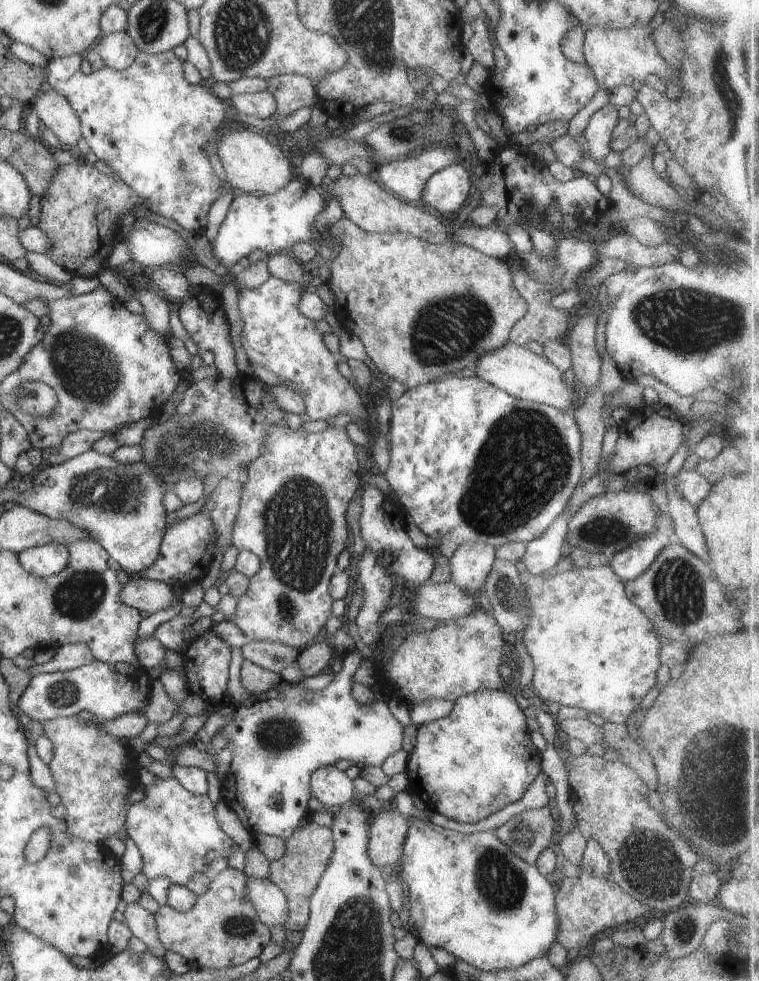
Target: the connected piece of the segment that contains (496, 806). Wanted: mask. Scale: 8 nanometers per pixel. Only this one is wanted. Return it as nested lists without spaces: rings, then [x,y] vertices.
[[[503,689],[479,690],[458,698],[453,703],[453,710],[448,714],[448,716],[444,716],[443,718],[417,727],[418,742],[416,742],[414,750],[412,750],[408,756],[408,767],[406,770],[409,788],[414,794],[420,797],[427,809],[463,824],[474,824],[484,818],[489,818],[491,815],[502,810],[502,808],[506,808],[506,806],[517,802],[522,798],[522,796],[524,796],[526,790],[528,790],[528,786],[536,780],[536,776],[542,772],[542,754],[534,747],[534,744],[532,744],[530,736],[531,731],[527,726],[526,720],[526,716],[524,716],[524,712],[518,706],[515,698]]]

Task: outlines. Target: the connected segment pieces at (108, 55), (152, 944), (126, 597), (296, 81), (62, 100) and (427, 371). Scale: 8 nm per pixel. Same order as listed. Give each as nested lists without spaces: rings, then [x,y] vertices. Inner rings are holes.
[[[116,32],[103,35],[94,46],[102,57],[105,67],[122,71],[131,66],[139,51],[127,32]]]
[[[128,904],[124,911],[126,925],[130,928],[132,935],[142,941],[148,952],[162,958],[166,950],[159,940],[156,920],[154,915],[145,910],[139,904]]]
[[[130,578],[122,586],[120,600],[122,604],[136,608],[139,612],[148,612],[150,615],[180,602],[172,586],[156,580],[138,578]]]
[[[284,74],[272,76],[266,82],[268,82],[266,91],[268,94],[272,94],[272,97],[276,100],[276,112],[274,112],[273,118],[279,116],[285,118],[298,109],[314,108],[320,103],[316,97],[312,80],[308,80],[306,76]]]
[[[58,90],[40,92],[32,103],[36,116],[60,141],[60,147],[75,147],[81,138],[81,125],[68,98]]]
[[[345,217],[332,224],[332,226],[328,226],[328,233],[328,240],[338,242],[338,250],[328,263],[330,280],[327,282],[330,290],[334,292],[334,296],[336,297],[334,305],[335,313],[341,318],[344,328],[360,338],[367,353],[365,357],[367,361],[375,364],[380,372],[389,376],[390,380],[398,380],[400,384],[404,384],[406,390],[414,389],[423,383],[429,383],[434,380],[438,381],[438,378],[443,375],[458,373],[464,368],[472,366],[472,364],[476,366],[476,360],[484,352],[490,352],[492,348],[500,348],[500,346],[504,346],[509,341],[510,332],[514,324],[520,318],[526,316],[526,312],[528,312],[528,302],[523,300],[518,290],[514,288],[512,272],[510,272],[506,261],[488,257],[482,252],[466,246],[466,244],[454,242],[450,237],[446,238],[444,242],[440,242],[440,244],[431,244],[404,232],[396,234],[367,232],[361,230],[356,224],[353,224]]]

